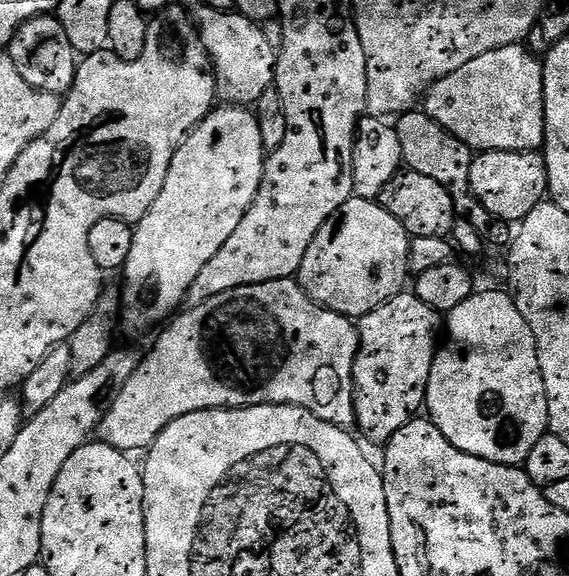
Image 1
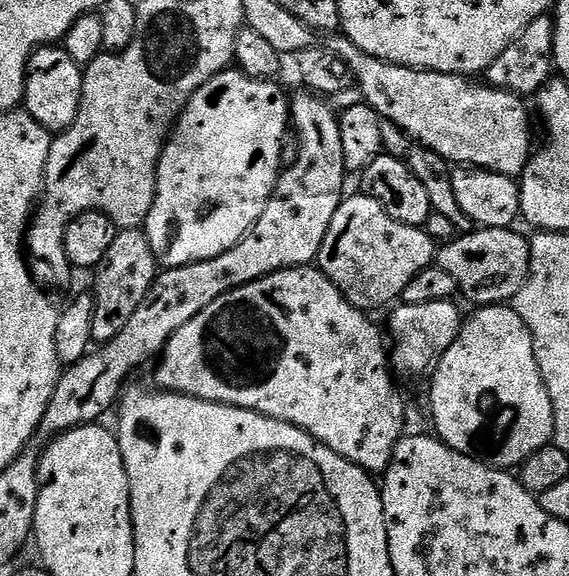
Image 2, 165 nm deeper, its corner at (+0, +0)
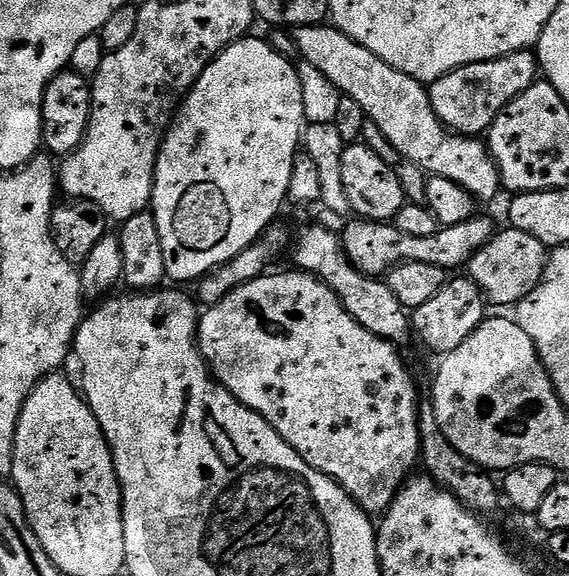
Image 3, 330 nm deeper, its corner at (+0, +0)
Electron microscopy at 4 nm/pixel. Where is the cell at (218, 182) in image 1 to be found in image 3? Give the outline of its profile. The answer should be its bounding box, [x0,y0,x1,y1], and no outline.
[150,38,305,282]

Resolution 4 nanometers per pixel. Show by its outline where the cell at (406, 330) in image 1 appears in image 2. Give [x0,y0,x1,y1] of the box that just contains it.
[386,300,462,378]

